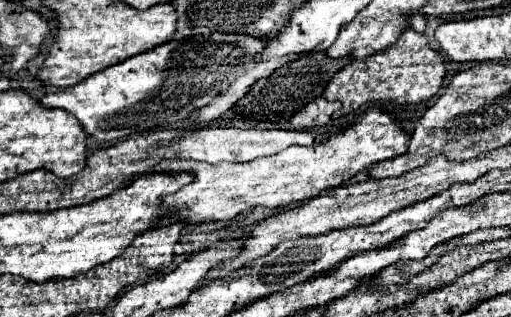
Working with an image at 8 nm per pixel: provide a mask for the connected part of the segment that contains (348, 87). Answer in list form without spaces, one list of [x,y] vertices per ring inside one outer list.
[[[406,29],[392,47],[366,59],[352,59],[350,65],[344,65],[342,71],[338,71],[334,79],[330,79],[324,97],[328,101],[342,103],[340,115],[348,115],[370,103],[424,103],[440,91],[444,75],[444,59],[438,51],[428,47],[426,35],[420,35],[414,29]]]

